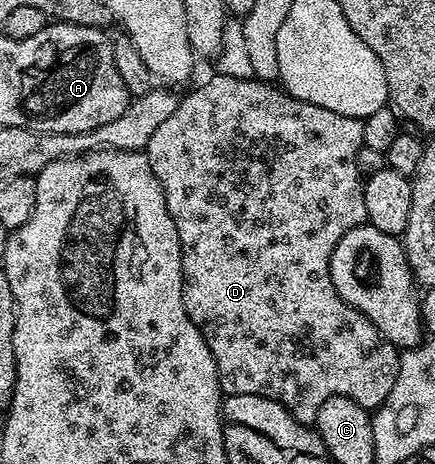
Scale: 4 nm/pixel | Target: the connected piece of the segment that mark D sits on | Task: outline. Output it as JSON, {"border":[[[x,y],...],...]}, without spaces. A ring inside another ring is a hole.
{"border":[[[218,73],[212,75],[190,95],[180,96],[175,113],[171,113],[171,117],[167,117],[167,121],[163,121],[163,125],[159,125],[155,133],[151,133],[151,139],[143,153],[149,158],[151,169],[161,183],[167,213],[171,213],[171,221],[175,221],[175,229],[179,233],[183,305],[187,309],[187,317],[191,317],[215,357],[217,380],[222,392],[225,395],[262,395],[274,399],[275,402],[282,403],[300,423],[306,425],[316,424],[319,405],[323,405],[327,397],[346,395],[366,409],[381,407],[383,401],[387,401],[399,373],[398,348],[381,336],[379,329],[375,329],[373,322],[364,313],[347,305],[347,301],[339,297],[329,272],[331,253],[335,245],[343,241],[343,233],[362,226],[369,218],[363,174],[357,168],[357,158],[365,147],[364,122],[355,117],[343,117],[343,113],[331,113],[331,109],[323,109],[319,105],[292,99],[284,93],[269,95],[262,103],[253,103],[253,79]]]}

